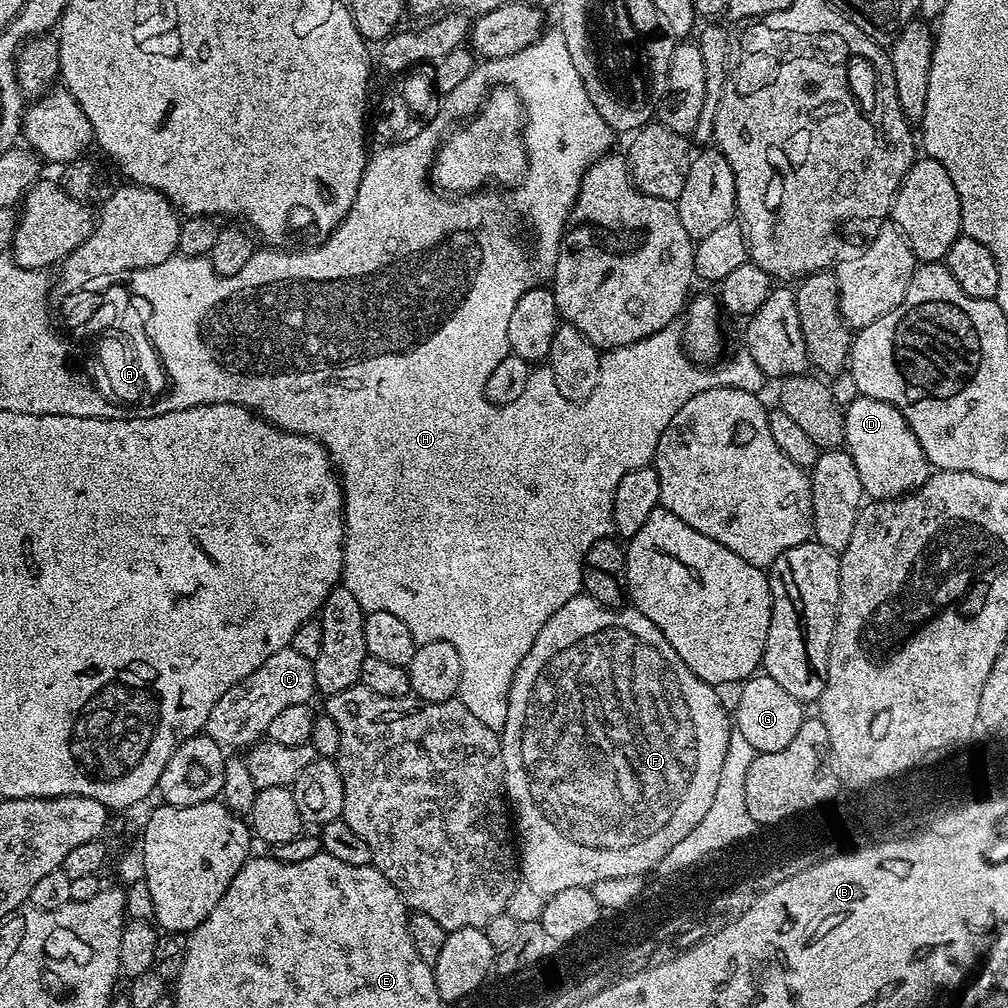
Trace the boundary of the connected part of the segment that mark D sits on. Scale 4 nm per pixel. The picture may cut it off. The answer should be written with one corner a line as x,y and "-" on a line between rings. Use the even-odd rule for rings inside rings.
857,395
855,399
844,408
844,444
850,458
854,458
854,466
858,466
858,478
862,478
865,497
872,500
898,500
910,492
915,492
928,480
930,465
906,418
885,400
862,395

